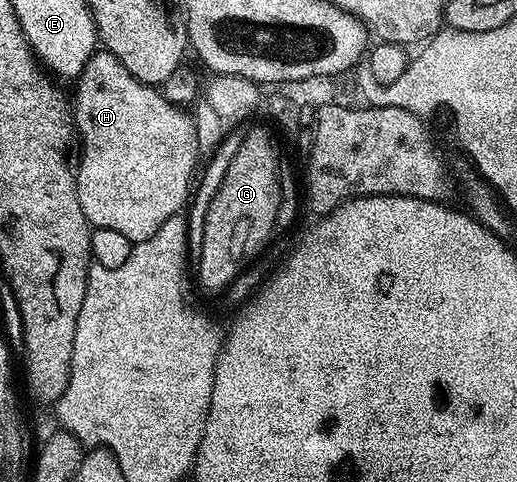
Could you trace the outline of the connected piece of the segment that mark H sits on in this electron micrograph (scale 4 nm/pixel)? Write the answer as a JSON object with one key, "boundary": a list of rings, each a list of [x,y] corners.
{"boundary":[[[95,51],[91,55],[91,59],[87,59],[83,71],[75,78],[75,85],[77,85],[77,94],[72,94],[71,105],[79,141],[81,137],[81,162],[75,165],[79,207],[83,207],[83,215],[89,220],[89,224],[93,229],[119,231],[119,235],[127,235],[127,239],[134,243],[151,239],[151,235],[155,235],[155,231],[159,231],[159,227],[163,227],[163,223],[167,223],[167,219],[178,216],[186,208],[187,202],[190,200],[191,186],[195,181],[193,168],[197,165],[197,152],[199,152],[196,120],[190,114],[188,117],[185,114],[188,112],[182,106],[172,105],[161,94],[160,88],[135,79],[135,75],[131,75],[131,71],[127,71],[127,67],[123,67],[123,63],[119,63],[119,59],[115,59],[115,55],[104,51]]]}

